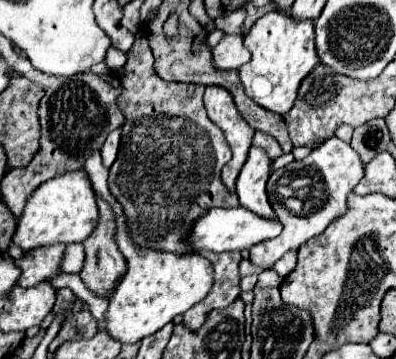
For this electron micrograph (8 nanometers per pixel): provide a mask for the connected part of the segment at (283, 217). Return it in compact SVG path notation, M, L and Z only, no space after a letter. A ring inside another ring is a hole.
M328 138L304 160L294 160L290 166L274 170L268 178L268 202L272 204L284 230L278 238L260 242L250 248L250 260L256 266L272 268L288 250L298 250L306 240L322 234L326 226L346 212L346 198L362 180L364 164L350 144Z

